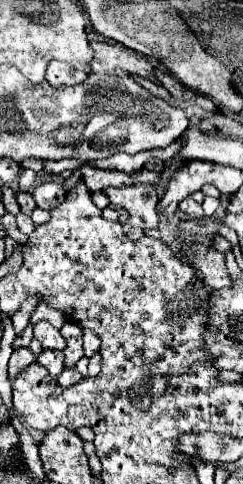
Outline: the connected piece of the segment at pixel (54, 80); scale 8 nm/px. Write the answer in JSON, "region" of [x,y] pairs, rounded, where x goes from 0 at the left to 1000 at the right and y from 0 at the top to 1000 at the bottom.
{"region":[[[206,130],[206,138],[189,143],[189,167],[214,180],[263,180],[263,176],[321,176],[354,163],[354,155],[337,155],[329,147],[305,147],[280,130]]]}

